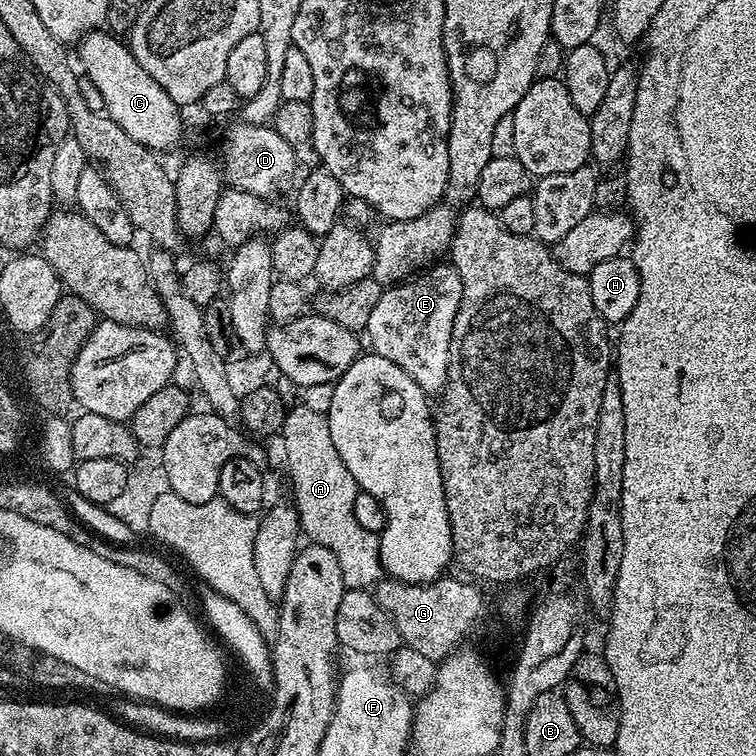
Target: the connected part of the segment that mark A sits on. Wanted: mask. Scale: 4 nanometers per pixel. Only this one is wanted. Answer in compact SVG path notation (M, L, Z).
M303 402L292 407L285 411L282 437L300 531L311 543L334 550L334 558L338 558L338 566L342 566L345 589L375 589L385 575L380 564L380 537L375 532L362 530L358 518L354 518L354 498L358 491L354 474L346 470L346 462L342 462L338 450L334 450L327 415L310 410Z

